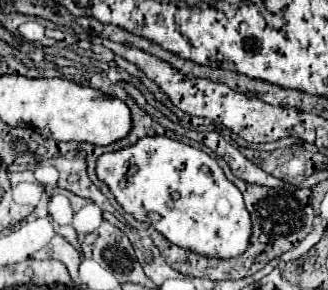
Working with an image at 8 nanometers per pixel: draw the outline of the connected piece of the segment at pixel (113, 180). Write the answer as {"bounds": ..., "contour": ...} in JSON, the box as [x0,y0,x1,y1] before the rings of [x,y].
{"bounds":[97,137,251,259],"contour":[[[143,137],[131,147],[101,155],[97,177],[109,185],[127,213],[155,227],[177,247],[219,259],[239,257],[247,251],[251,217],[243,195],[225,177],[217,159],[197,147],[169,137]]]}

